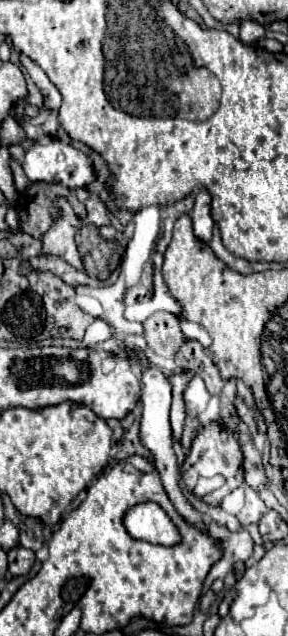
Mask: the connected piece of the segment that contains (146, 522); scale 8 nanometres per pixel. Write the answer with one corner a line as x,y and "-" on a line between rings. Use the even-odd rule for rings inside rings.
141,502
130,508
123,516
123,526
131,538
151,544
173,546
181,540
171,518
155,502

